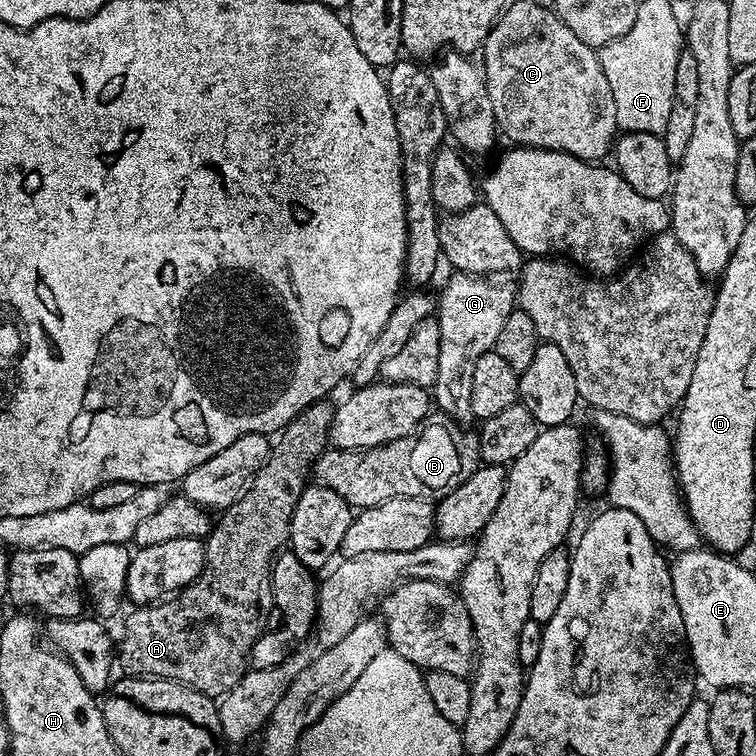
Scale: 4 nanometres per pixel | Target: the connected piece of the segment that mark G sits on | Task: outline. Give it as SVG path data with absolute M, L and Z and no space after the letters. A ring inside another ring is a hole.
M468 272L451 273L452 277L444 284L444 289L438 295L438 319L440 321L440 349L438 350L438 374L432 387L432 398L449 419L464 424L473 419L470 406L471 379L475 362L482 354L493 351L498 342L498 333L506 323L506 318L518 304L518 292L508 284L495 284L497 281L483 276L472 276Z

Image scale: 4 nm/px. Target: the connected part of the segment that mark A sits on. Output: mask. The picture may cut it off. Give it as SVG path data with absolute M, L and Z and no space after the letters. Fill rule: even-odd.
M327 399L318 400L308 408L304 408L285 428L281 428L275 439L271 441L267 460L265 460L262 467L252 475L247 488L244 489L244 493L242 493L229 508L223 509L223 511L219 513L220 520L218 516L218 519L213 523L212 530L208 533L204 546L204 565L195 582L186 585L185 588L180 589L179 593L173 595L171 598L165 598L154 604L136 606L131 609L133 612L124 620L124 637L118 640L118 647L114 652L114 664L121 677L173 680L179 684L184 684L188 688L193 688L194 691L200 692L209 698L223 698L231 688L238 686L238 682L244 677L244 673L249 667L254 642L265 631L266 617L274 608L272 603L272 562L276 558L276 553L281 551L281 549L289 543L288 535L290 534L291 518L294 514L295 504L298 502L299 496L309 483L310 473L313 471L316 460L326 451L330 444L332 419L334 418L336 410L331 403L329 405L328 403L329 401Z

